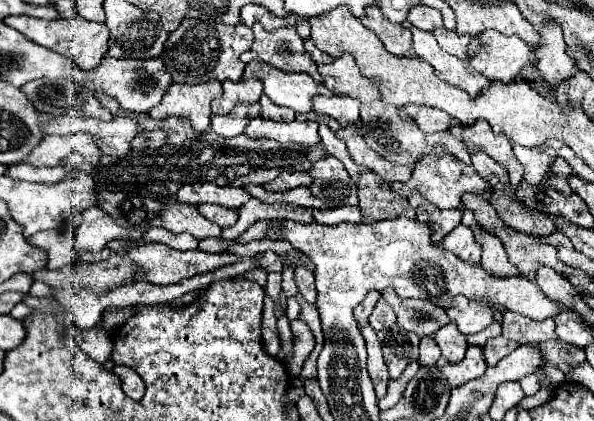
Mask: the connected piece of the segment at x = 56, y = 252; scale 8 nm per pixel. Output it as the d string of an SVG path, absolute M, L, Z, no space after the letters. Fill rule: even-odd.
M40 231L28 239L32 245L44 249L48 253L48 269L62 269L64 265L72 265L76 261L76 253L72 251L74 235L64 231Z

